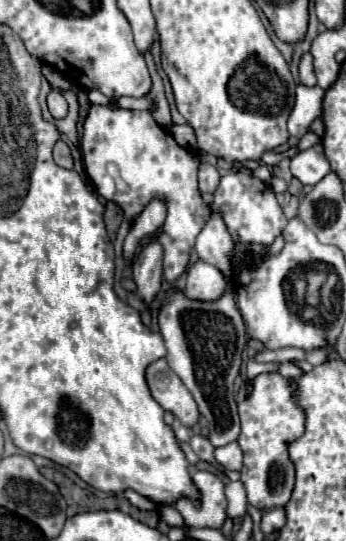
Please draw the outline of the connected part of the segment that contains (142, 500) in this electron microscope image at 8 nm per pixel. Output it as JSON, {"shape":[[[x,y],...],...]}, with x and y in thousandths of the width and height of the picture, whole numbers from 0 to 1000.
{"shape":[[[367,904],[367,908],[361,908],[361,919],[373,922],[373,930],[379,930],[379,933],[390,933],[390,937],[402,937],[402,941],[413,941],[413,945],[431,945],[431,941],[454,941],[454,937],[460,937],[454,930],[431,926],[425,919],[413,919],[413,915],[402,915],[402,911],[379,908],[379,904]]]}

